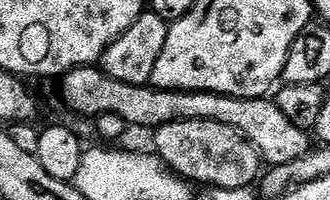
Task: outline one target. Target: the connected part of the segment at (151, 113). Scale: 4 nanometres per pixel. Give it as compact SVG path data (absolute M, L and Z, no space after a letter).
M97 66L72 68L60 77L59 84L66 106L78 112L81 118L119 114L126 125L133 127L134 124L137 128L148 130L162 128L171 122L223 122L223 126L231 126L249 140L260 154L262 165L271 168L295 162L295 158L303 158L303 154L311 151L310 133L299 130L299 126L291 123L273 98L231 98L210 92L176 92L154 88L149 84L128 84L119 82L119 78L111 78Z

